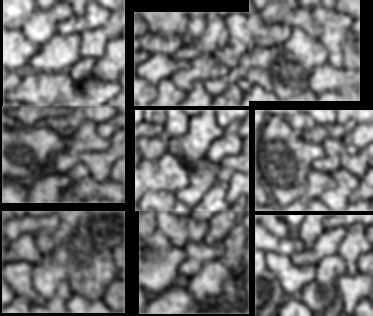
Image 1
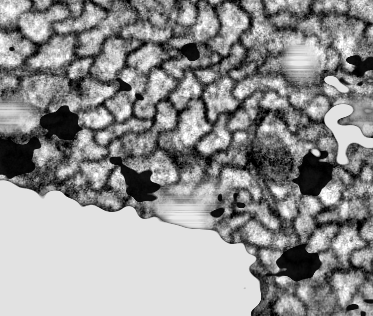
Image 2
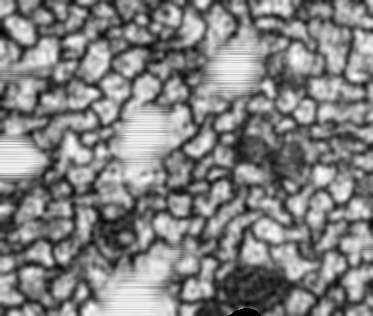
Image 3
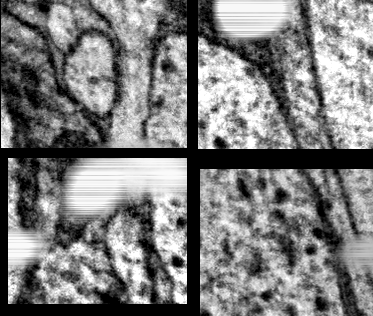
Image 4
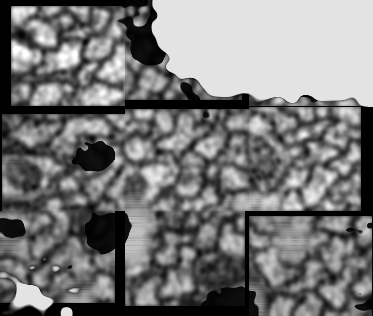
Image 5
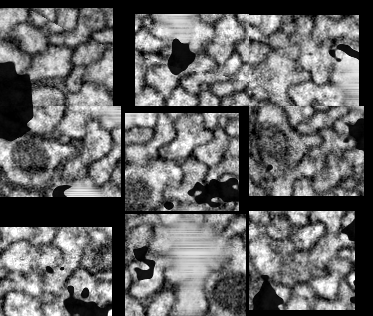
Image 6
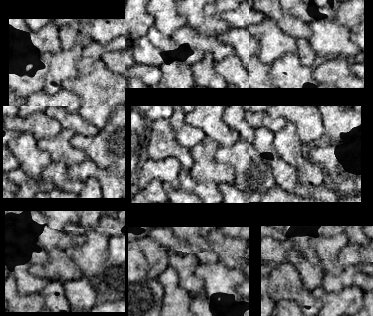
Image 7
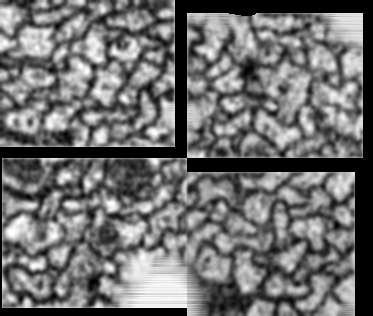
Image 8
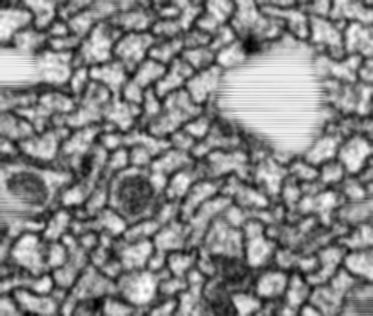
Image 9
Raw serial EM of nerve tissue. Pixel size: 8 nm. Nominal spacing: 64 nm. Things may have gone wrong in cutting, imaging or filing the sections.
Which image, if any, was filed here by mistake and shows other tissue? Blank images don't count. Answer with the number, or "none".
4

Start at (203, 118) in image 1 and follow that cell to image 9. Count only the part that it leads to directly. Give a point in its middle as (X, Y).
(177, 109)

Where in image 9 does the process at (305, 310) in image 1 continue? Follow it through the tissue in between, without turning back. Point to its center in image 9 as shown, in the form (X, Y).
(272, 284)

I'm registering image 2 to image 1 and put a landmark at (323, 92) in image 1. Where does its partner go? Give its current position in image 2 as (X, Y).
(336, 97)

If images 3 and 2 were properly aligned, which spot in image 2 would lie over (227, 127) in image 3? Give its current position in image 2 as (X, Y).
(240, 124)

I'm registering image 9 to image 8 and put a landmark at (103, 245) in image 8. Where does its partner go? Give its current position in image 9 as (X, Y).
(108, 266)

